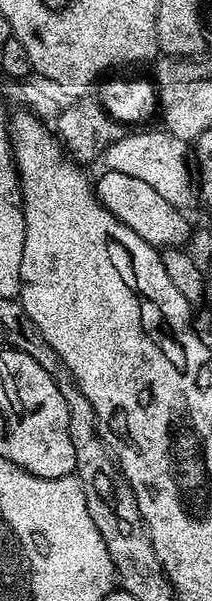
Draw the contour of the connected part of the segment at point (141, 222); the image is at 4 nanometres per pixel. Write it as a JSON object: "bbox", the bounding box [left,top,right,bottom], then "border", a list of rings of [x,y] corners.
{"bbox":[95,169,191,248],"border":[[[111,169],[104,171],[101,179],[96,179],[95,189],[97,199],[103,203],[135,236],[143,236],[147,244],[158,248],[181,248],[191,237],[191,225],[184,218],[178,207],[167,204],[151,184],[144,180],[135,180],[135,176],[127,176],[127,172],[115,172]]]}

